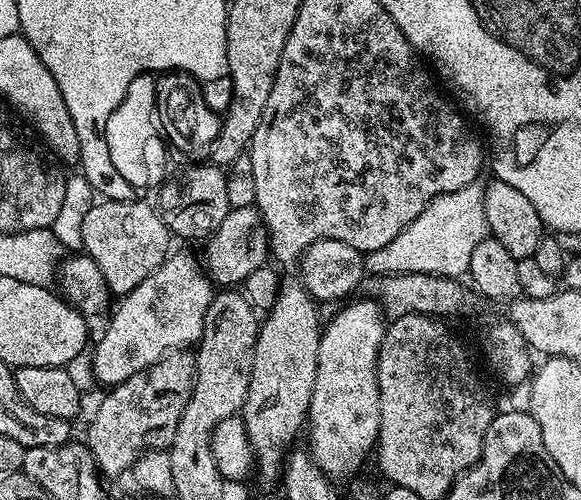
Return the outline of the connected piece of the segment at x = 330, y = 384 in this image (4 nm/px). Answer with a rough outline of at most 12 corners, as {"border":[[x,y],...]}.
{"border":[[377,300],[325,322],[311,459],[344,480],[380,431]]}

